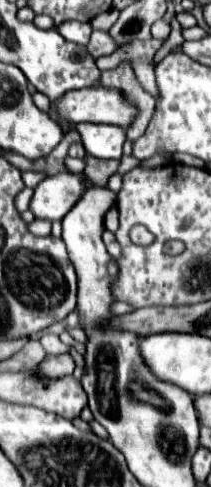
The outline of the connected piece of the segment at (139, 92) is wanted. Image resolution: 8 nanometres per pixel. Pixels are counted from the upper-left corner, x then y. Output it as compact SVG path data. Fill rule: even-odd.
M123 60L113 70L101 72L101 84L121 88L123 92L127 92L127 96L131 96L139 104L139 116L135 120L135 126L127 128L127 140L139 138L149 124L147 120L151 120L151 116L153 116L155 98L139 84L135 70L133 70L133 64L129 60Z

